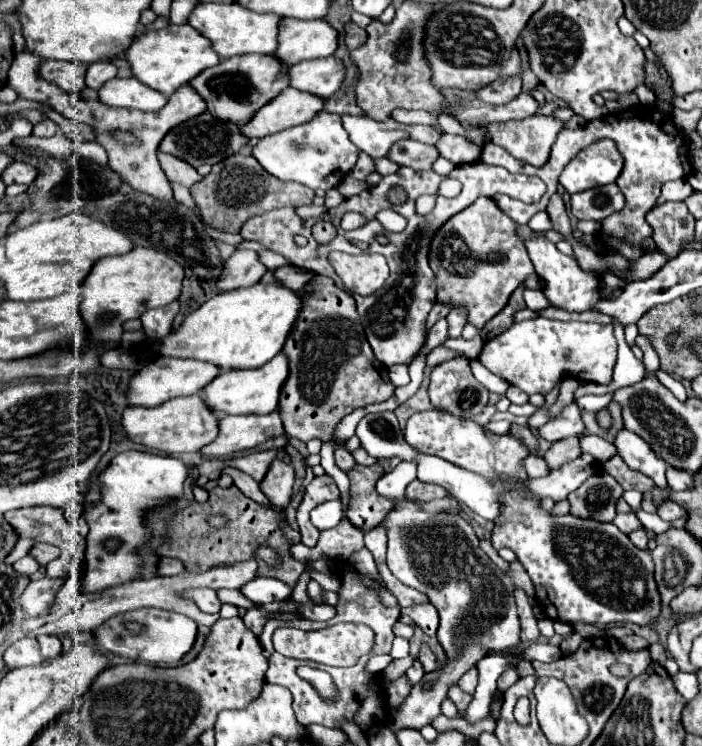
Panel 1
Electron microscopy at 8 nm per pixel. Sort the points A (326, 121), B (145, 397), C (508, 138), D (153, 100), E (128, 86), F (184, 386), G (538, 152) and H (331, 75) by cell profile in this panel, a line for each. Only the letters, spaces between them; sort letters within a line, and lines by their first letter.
A
B F
C G
D E
H

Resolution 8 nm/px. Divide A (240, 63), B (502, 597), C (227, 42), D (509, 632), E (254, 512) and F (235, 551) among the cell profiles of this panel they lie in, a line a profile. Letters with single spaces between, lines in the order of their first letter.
A
B D
C
E F

